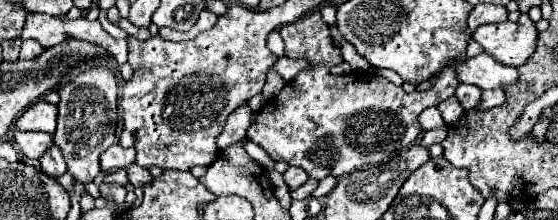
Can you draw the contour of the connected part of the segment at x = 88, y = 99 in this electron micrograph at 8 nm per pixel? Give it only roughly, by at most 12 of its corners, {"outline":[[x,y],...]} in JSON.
{"outline":[[105,60],[57,88],[53,142],[79,184],[115,142],[119,82]]}

